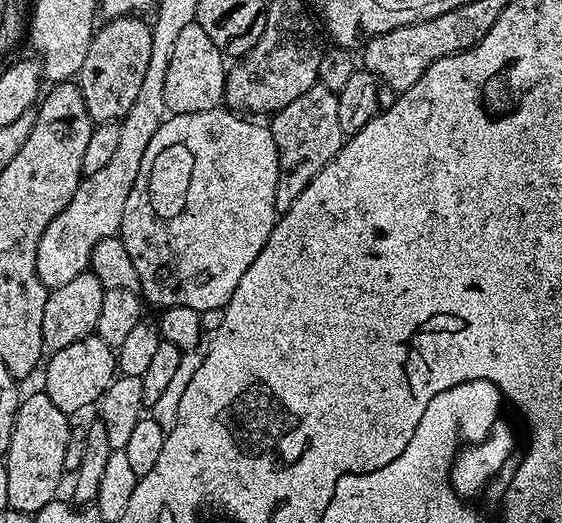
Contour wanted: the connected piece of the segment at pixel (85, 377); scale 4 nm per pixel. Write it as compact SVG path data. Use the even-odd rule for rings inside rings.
M95 333L74 341L67 345L67 349L52 352L48 359L44 364L44 367L46 366L44 393L51 397L51 402L55 406L63 409L63 413L70 417L76 416L76 411L81 411L92 403L94 406L118 374L114 348L108 347Z

